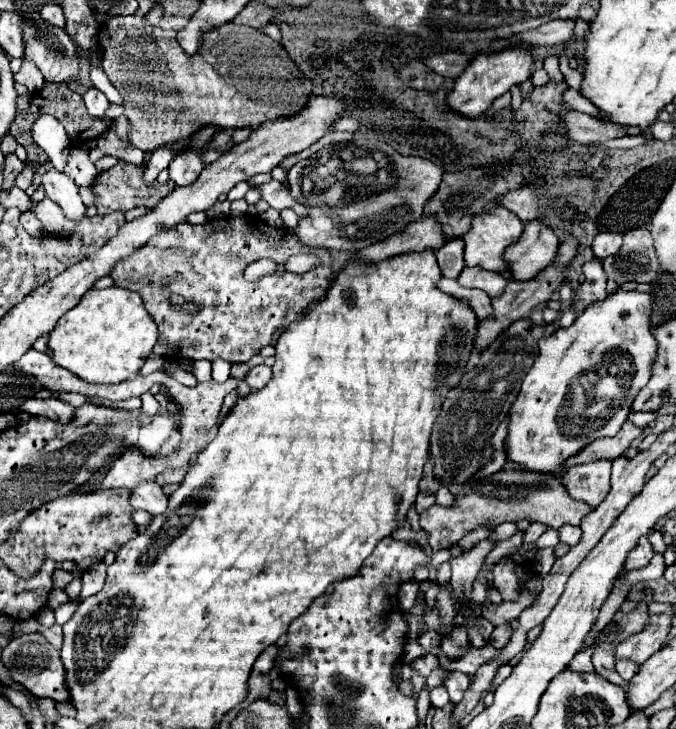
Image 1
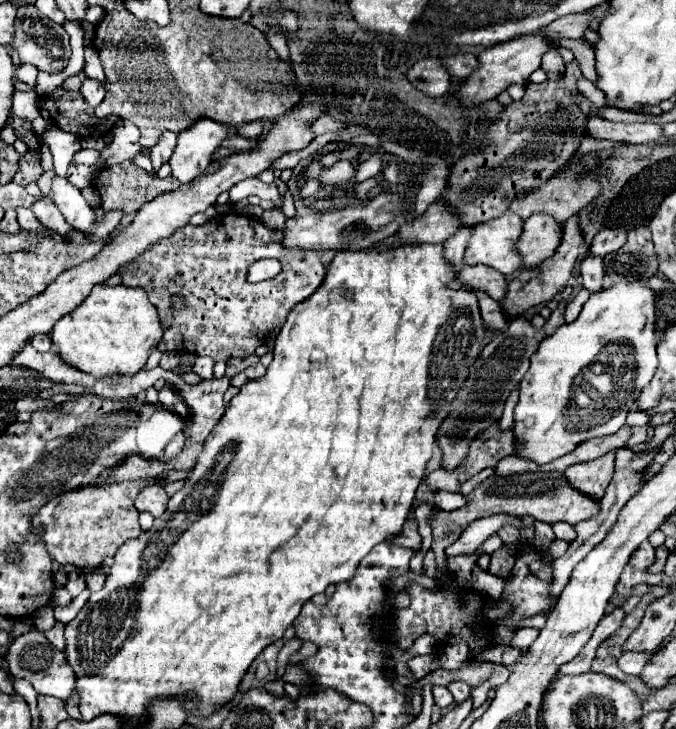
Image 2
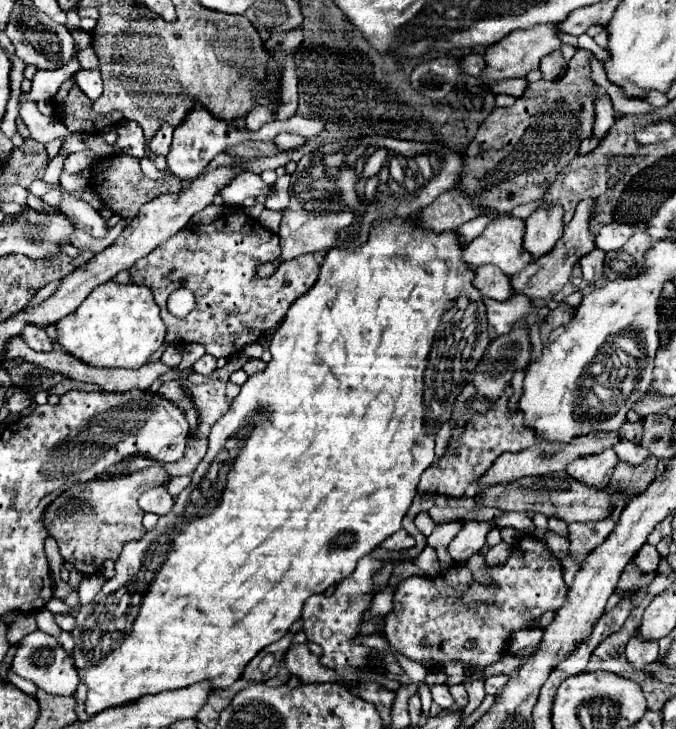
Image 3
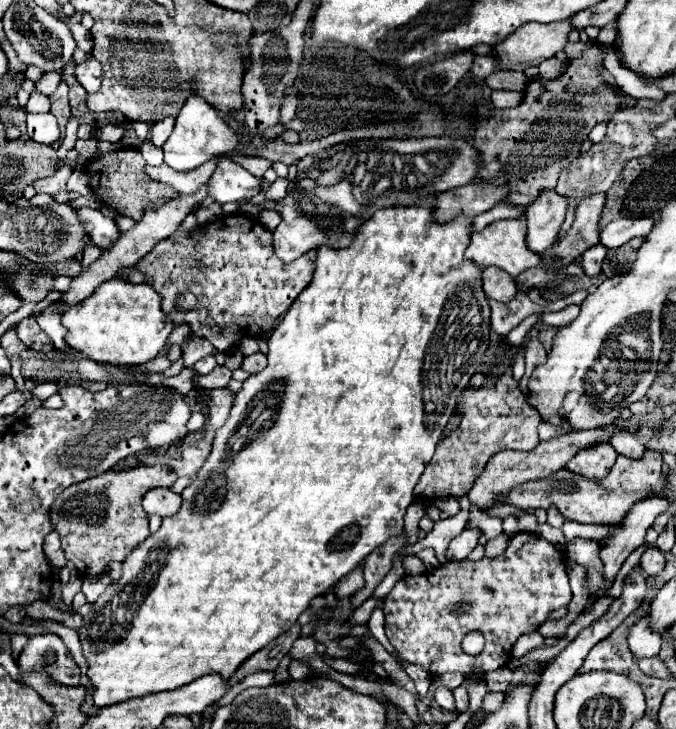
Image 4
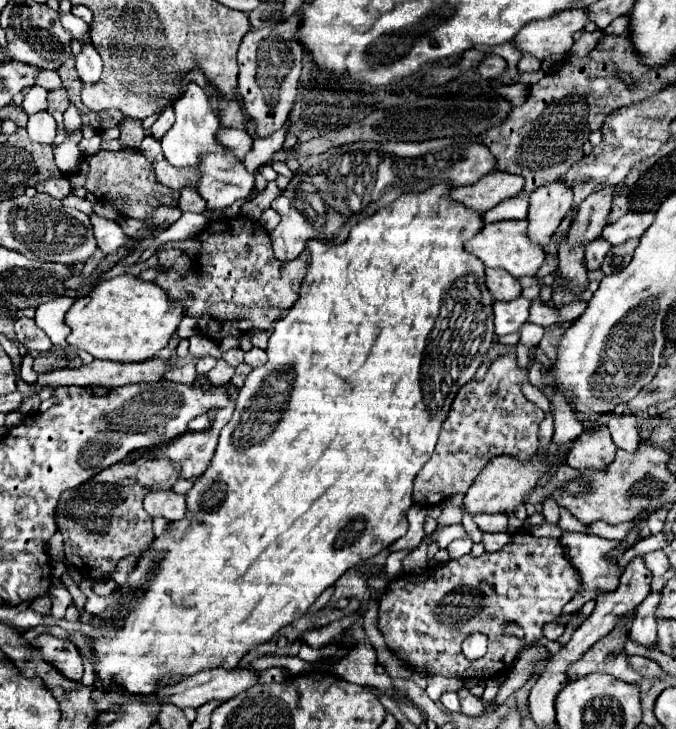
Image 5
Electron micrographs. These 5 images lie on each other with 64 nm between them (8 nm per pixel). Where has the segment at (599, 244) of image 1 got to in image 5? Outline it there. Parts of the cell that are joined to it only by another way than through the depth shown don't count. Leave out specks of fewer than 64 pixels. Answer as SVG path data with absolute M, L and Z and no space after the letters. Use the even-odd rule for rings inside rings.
M646 212L646 214L624 214L622 218L618 218L616 222L608 224L602 232L602 238L606 242L610 242L612 246L624 244L628 238L640 238L644 234L644 230L652 224L654 214Z

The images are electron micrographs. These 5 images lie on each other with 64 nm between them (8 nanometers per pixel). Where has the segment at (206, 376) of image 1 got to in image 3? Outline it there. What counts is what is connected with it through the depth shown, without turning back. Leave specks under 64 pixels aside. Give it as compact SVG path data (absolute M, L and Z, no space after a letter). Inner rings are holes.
M204 354L200 360L194 362L192 370L198 372L198 374L204 374L204 376L206 376L206 374L212 374L212 372L216 370L216 358L210 356L210 354Z

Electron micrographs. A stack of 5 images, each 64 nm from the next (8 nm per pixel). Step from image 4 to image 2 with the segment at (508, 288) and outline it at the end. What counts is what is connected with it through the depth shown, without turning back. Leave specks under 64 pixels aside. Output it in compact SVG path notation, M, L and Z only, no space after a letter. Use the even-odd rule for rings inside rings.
M464 266L458 274L458 280L474 290L486 292L490 298L498 302L504 298L504 292L508 288L506 276L486 266Z

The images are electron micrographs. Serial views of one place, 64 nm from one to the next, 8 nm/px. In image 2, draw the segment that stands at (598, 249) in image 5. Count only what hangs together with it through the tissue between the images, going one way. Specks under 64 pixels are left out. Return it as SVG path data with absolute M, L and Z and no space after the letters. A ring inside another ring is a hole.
M588 254L582 264L582 288L586 288L588 292L600 292L602 290L602 280L604 280L604 264L600 256L592 256Z

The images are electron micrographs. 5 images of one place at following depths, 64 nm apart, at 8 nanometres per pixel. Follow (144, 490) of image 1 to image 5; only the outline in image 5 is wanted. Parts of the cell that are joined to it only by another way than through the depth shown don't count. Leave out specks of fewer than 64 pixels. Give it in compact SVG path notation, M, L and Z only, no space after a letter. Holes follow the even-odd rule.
M172 490L148 492L144 498L144 510L150 516L164 516L166 520L180 520L186 516L186 500Z

